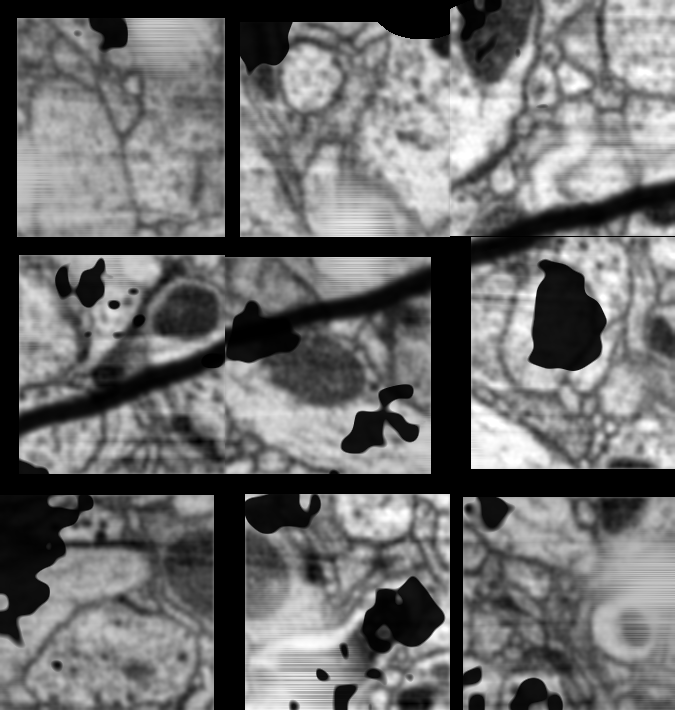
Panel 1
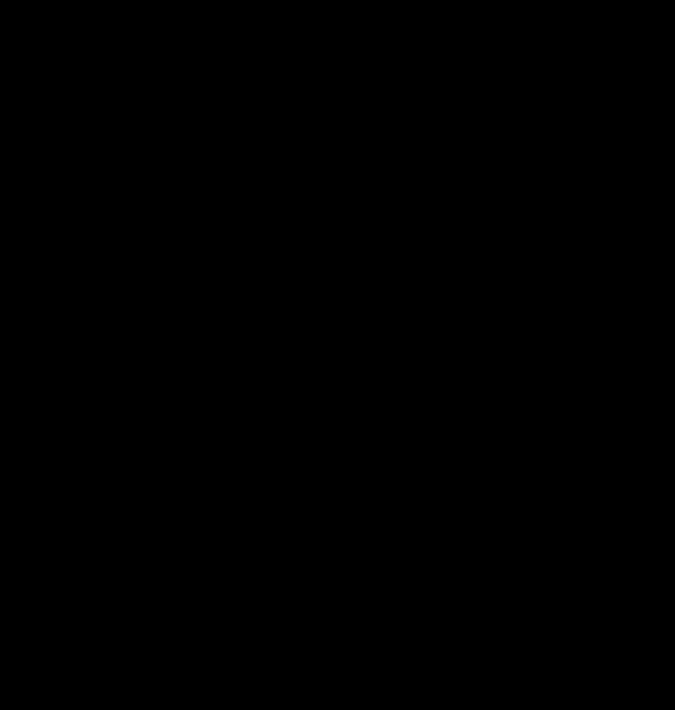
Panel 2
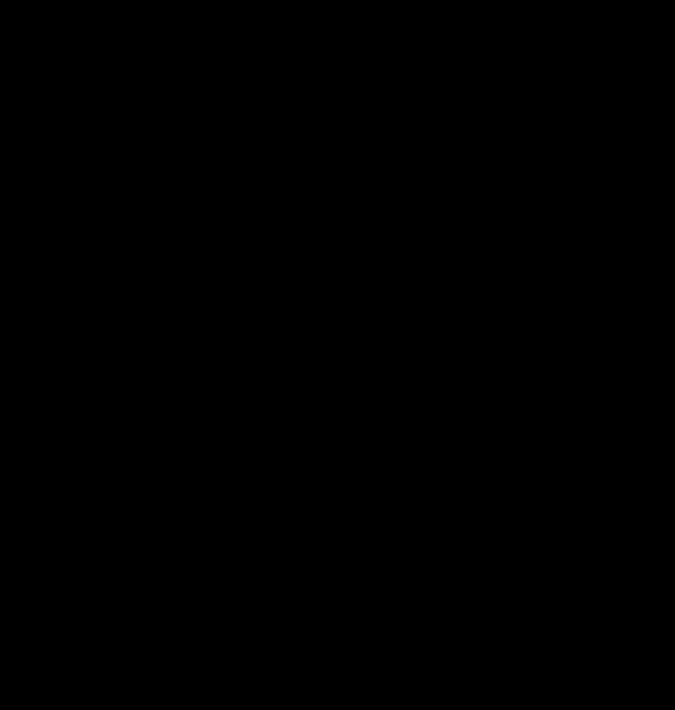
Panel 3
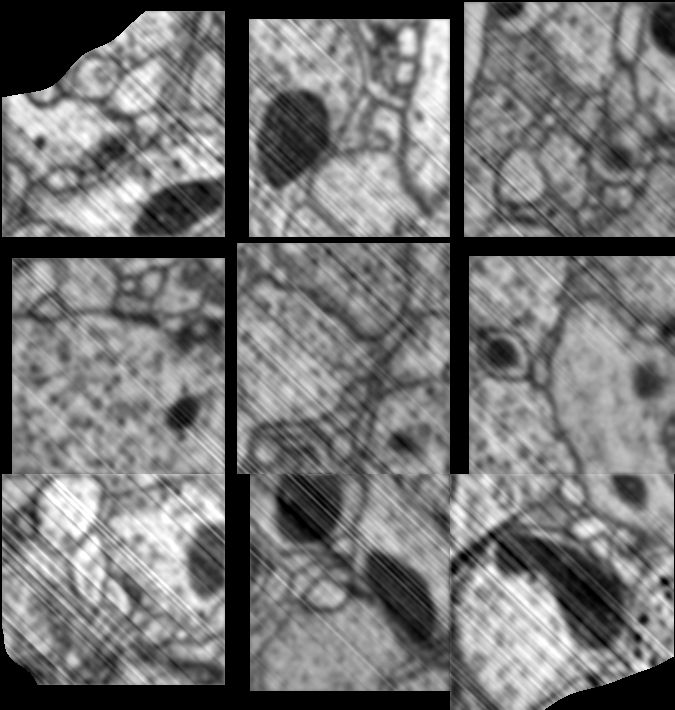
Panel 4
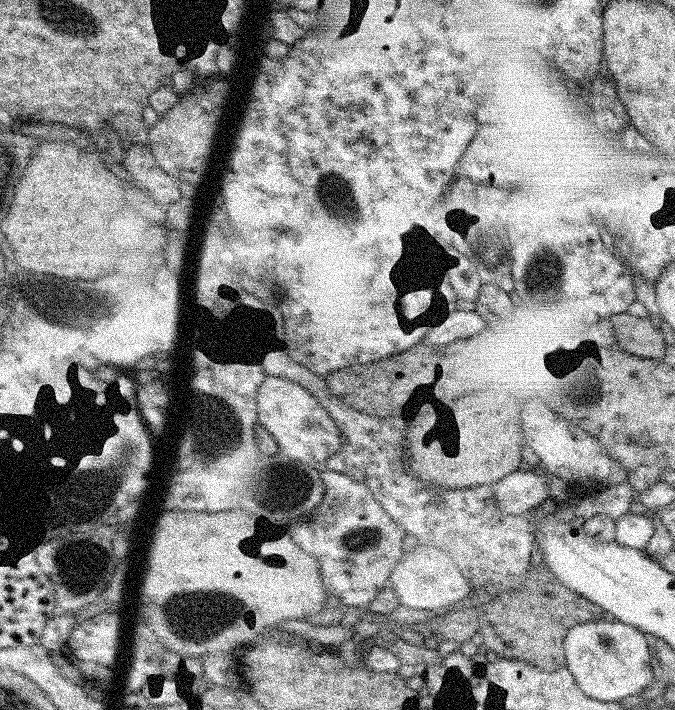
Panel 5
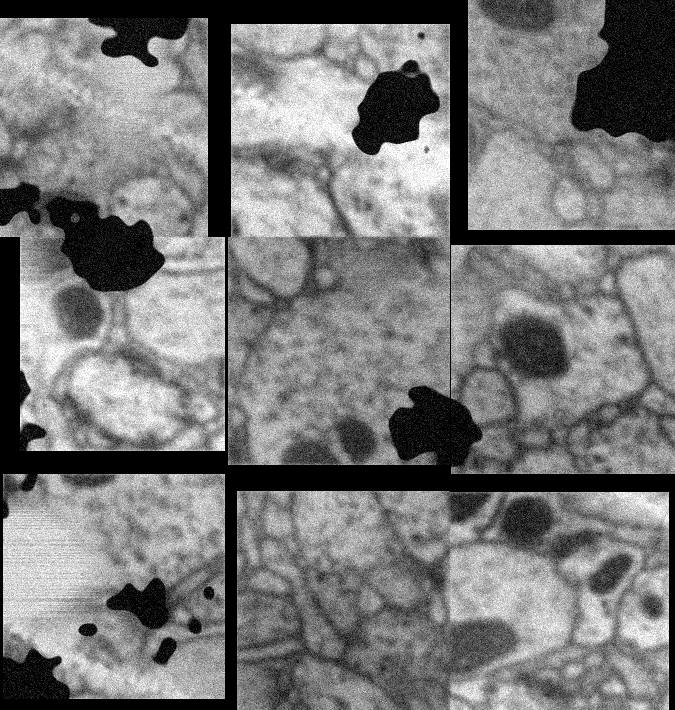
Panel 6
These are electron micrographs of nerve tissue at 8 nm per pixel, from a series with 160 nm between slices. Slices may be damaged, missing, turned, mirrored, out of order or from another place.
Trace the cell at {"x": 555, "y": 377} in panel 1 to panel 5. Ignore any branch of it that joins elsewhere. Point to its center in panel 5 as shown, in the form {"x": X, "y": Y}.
{"x": 477, "y": 441}

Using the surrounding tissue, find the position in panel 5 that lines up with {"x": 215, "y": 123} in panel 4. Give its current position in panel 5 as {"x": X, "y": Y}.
{"x": 609, "y": 331}

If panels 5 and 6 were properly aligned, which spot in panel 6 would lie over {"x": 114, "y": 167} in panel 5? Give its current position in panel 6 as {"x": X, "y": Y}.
{"x": 554, "y": 146}

